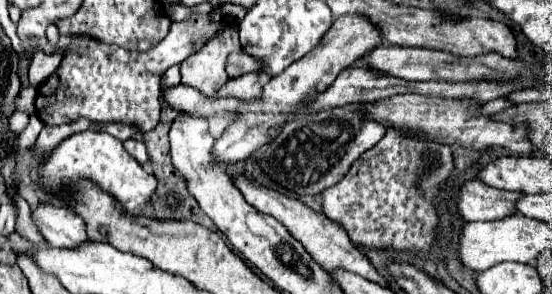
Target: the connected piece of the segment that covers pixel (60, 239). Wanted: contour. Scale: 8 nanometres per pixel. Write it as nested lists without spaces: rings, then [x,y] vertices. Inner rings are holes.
[[[48,199],[38,201],[36,209],[32,209],[32,219],[42,237],[54,247],[76,247],[88,241],[84,221],[74,211],[66,211]]]

